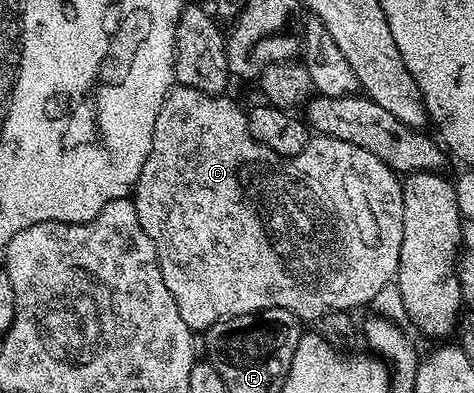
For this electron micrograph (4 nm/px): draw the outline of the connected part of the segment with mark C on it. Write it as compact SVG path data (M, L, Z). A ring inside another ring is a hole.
M177 86L169 91L169 95L163 100L163 108L159 108L159 116L155 116L151 152L143 164L143 172L139 172L139 180L132 192L131 201L135 204L139 224L143 224L143 232L147 232L147 236L151 236L155 244L159 268L163 272L163 284L167 284L167 292L175 296L179 316L183 316L190 330L204 332L225 318L258 314L267 308L287 308L287 312L300 318L302 323L313 324L333 310L353 312L356 306L368 307L376 293L397 277L399 248L403 244L401 184L402 179L390 166L383 164L379 156L347 140L313 136L303 148L303 152L299 152L295 157L279 156L271 152L271 148L259 144L255 136L251 136L248 113L244 109L241 111L229 96L205 95L195 88Z

